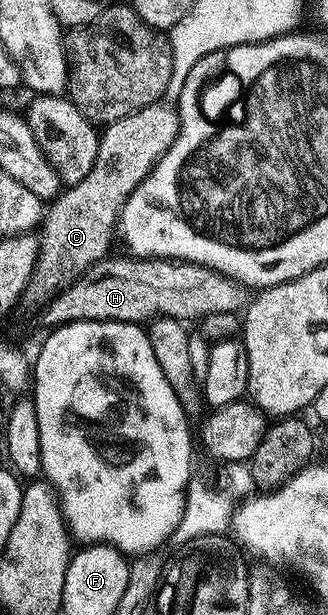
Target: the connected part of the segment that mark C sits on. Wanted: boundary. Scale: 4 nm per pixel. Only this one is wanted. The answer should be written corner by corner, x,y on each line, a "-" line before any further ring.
171,102
151,103
118,121
107,124
99,132
100,144
98,157
94,157
94,165
90,165
90,173
82,177
82,181
65,186
63,191
45,210
42,226
39,228
40,252
34,265
34,273
23,298
32,303
42,305
63,287
68,287
84,272
90,270
98,260
109,254
108,246
112,243
112,235
117,234
120,214
126,201
140,187
140,182
147,179
157,161
170,149
170,145
180,132
180,112

